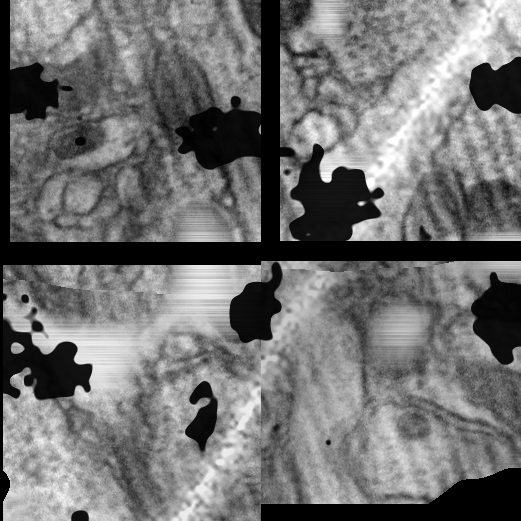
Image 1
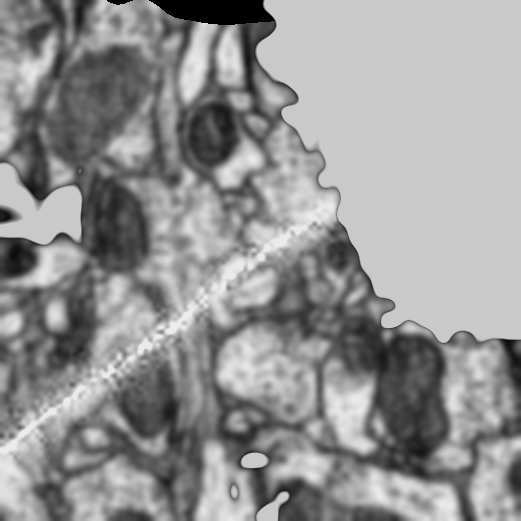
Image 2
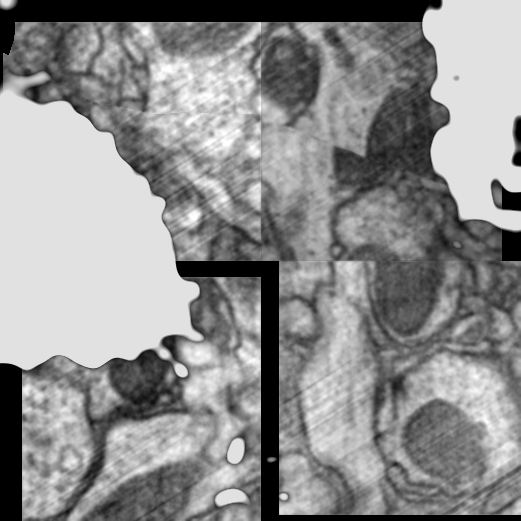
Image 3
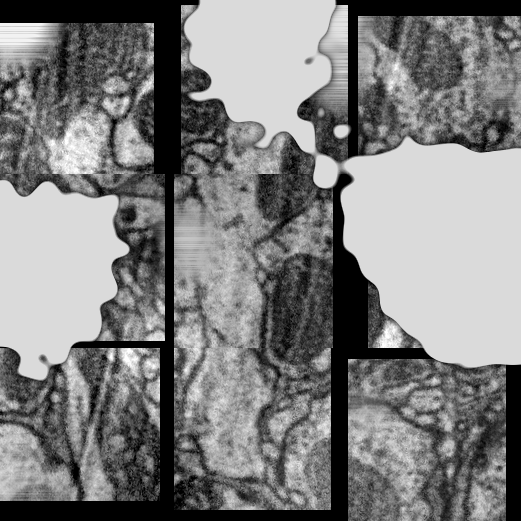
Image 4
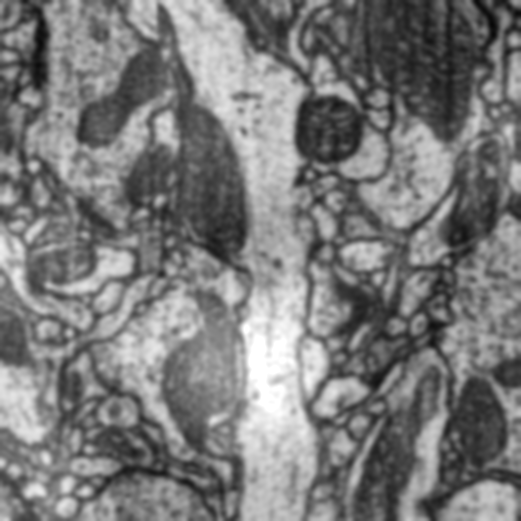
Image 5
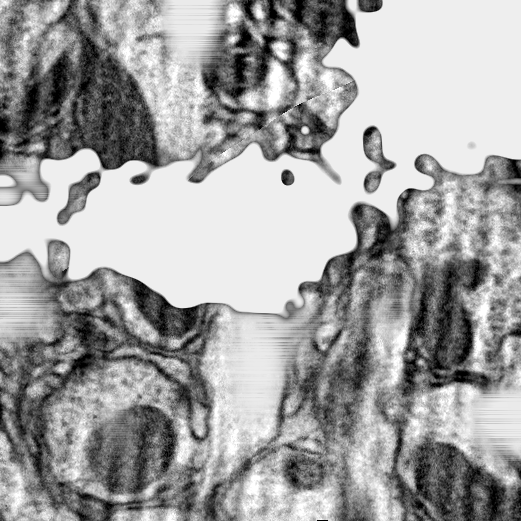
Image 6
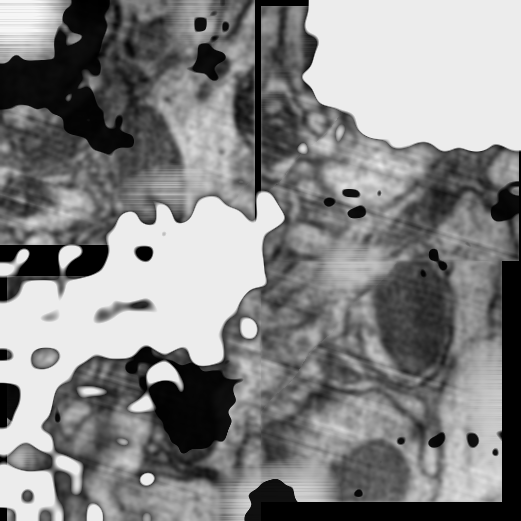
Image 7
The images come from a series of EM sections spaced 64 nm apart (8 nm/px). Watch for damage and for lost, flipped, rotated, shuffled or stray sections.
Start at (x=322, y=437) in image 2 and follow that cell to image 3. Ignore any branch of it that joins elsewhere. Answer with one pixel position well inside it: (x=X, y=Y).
(x=253, y=367)

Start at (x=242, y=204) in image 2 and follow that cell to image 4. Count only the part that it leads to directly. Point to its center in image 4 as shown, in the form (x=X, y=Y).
(x=211, y=152)

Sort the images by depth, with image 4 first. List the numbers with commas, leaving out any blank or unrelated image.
4, 5, 6, 7, 3, 1, 2

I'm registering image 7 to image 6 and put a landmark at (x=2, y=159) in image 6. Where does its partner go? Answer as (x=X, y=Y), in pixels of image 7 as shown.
(x=28, y=188)

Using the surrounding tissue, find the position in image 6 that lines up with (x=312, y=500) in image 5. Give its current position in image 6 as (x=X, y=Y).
(x=282, y=413)

